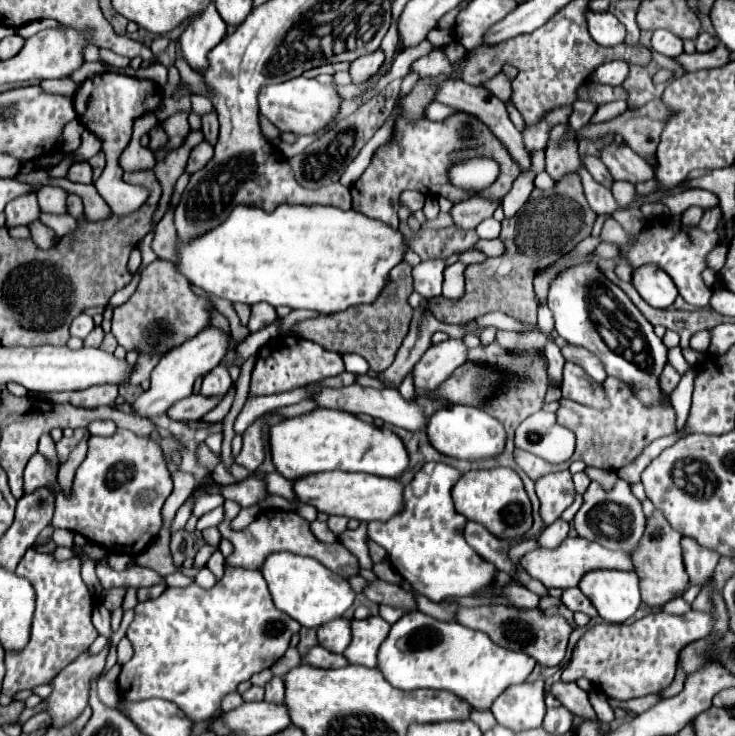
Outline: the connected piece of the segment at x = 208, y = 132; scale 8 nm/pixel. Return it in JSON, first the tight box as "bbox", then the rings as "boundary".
{"bbox":[202,113,218,145],"boundary":[[[208,113],[202,117],[202,131],[204,131],[204,139],[216,145],[216,139],[218,139],[218,115],[216,113]]]}

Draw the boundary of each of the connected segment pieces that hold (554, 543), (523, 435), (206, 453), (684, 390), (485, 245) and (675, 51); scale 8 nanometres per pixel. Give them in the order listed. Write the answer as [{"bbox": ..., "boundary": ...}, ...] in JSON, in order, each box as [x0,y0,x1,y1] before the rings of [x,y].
[{"bbox":[538,519,568,549],"boundary":[[[558,519],[558,521],[554,521],[552,525],[544,527],[544,531],[542,531],[542,535],[538,537],[538,541],[540,541],[540,547],[554,549],[554,547],[558,547],[566,537],[568,537],[568,523],[566,523],[564,519]]]},{"bbox":[514,411,574,463],"boundary":[[[538,411],[520,423],[514,437],[516,447],[530,451],[550,463],[568,461],[574,453],[574,435],[558,425],[554,413]]]},{"bbox":[198,445,218,471],"boundary":[[[206,445],[198,447],[198,459],[208,467],[208,471],[214,471],[214,467],[218,463],[218,455],[214,455]]]},{"bbox":[670,367,698,431],"boundary":[[[695,367],[684,373],[677,387],[670,393],[670,401],[676,413],[676,430],[679,431],[688,419],[693,393],[694,379],[698,375]]]},{"bbox":[476,237,506,257],"boundary":[[[498,237],[498,239],[494,239],[494,241],[478,241],[476,243],[476,247],[480,249],[480,251],[484,251],[488,257],[500,257],[500,255],[504,255],[506,253],[506,247],[504,247],[504,241]]]},{"bbox":[652,29,684,57],"boundary":[[[666,29],[654,31],[654,35],[652,35],[652,49],[662,53],[662,55],[666,55],[666,57],[678,57],[684,51],[682,49],[682,39],[672,35]]]}]

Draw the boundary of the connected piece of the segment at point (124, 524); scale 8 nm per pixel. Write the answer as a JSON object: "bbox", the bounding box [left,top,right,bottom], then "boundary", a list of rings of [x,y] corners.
{"bbox":[24,429,172,555],"boundary":[[[124,429],[110,437],[90,437],[88,455],[76,469],[70,493],[58,483],[58,467],[36,453],[24,471],[24,493],[44,485],[56,499],[52,517],[56,529],[80,533],[110,553],[124,555],[138,555],[156,539],[162,529],[162,505],[172,493],[172,477],[160,445],[150,437],[138,437]]]}

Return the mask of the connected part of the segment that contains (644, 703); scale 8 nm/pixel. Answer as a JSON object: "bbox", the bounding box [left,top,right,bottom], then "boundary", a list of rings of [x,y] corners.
{"bbox":[610,695,660,713],"boundary":[[[646,695],[646,697],[628,699],[628,701],[616,701],[616,699],[610,699],[610,705],[612,705],[612,707],[626,707],[626,709],[632,709],[634,713],[644,713],[646,709],[650,709],[650,707],[656,705],[658,701],[660,701],[658,695]]]}

